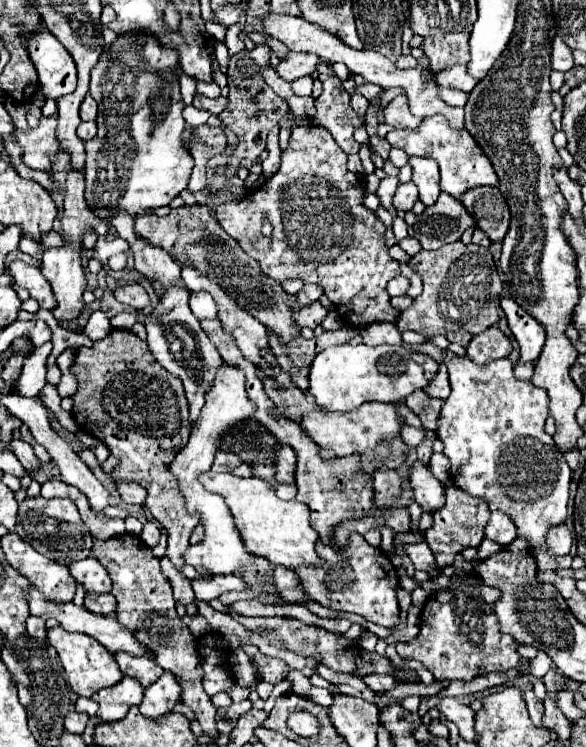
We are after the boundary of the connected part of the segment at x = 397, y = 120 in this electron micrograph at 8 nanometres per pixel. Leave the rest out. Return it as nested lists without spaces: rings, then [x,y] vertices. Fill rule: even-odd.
[[[396,96],[384,108],[384,116],[386,116],[386,124],[390,124],[394,128],[418,128],[420,122],[422,122],[420,118],[412,116],[406,96]]]

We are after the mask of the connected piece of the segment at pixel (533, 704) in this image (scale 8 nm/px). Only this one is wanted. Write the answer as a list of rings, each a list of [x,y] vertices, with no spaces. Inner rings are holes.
[[[526,692],[526,694],[524,694],[524,702],[526,702],[526,708],[528,708],[528,712],[530,712],[532,722],[534,722],[536,726],[540,726],[540,728],[546,728],[546,726],[542,724],[542,716],[544,716],[544,704],[542,704],[540,700],[536,700],[534,692]]]

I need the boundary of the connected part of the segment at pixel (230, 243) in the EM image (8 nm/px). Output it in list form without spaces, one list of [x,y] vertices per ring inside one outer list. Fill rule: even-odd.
[[[208,204],[180,206],[176,210],[170,210],[170,214],[164,218],[156,214],[142,214],[136,218],[136,234],[158,248],[164,248],[176,260],[180,260],[180,256],[188,256],[200,272],[212,276],[212,280],[216,280],[226,292],[230,292],[230,296],[242,308],[248,308],[252,316],[256,316],[264,326],[272,328],[284,342],[296,336],[296,322],[292,320],[292,310],[308,306],[324,294],[320,286],[302,286],[302,290],[294,296],[286,294],[282,286],[276,280],[264,276],[256,260],[252,260],[238,246],[238,242],[222,230],[218,220],[212,216]]]

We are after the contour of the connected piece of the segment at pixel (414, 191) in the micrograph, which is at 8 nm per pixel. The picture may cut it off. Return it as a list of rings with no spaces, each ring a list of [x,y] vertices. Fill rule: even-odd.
[[[406,182],[406,184],[398,186],[398,190],[394,194],[394,206],[396,206],[396,210],[410,212],[416,200],[418,200],[418,188],[416,188],[416,184]]]

